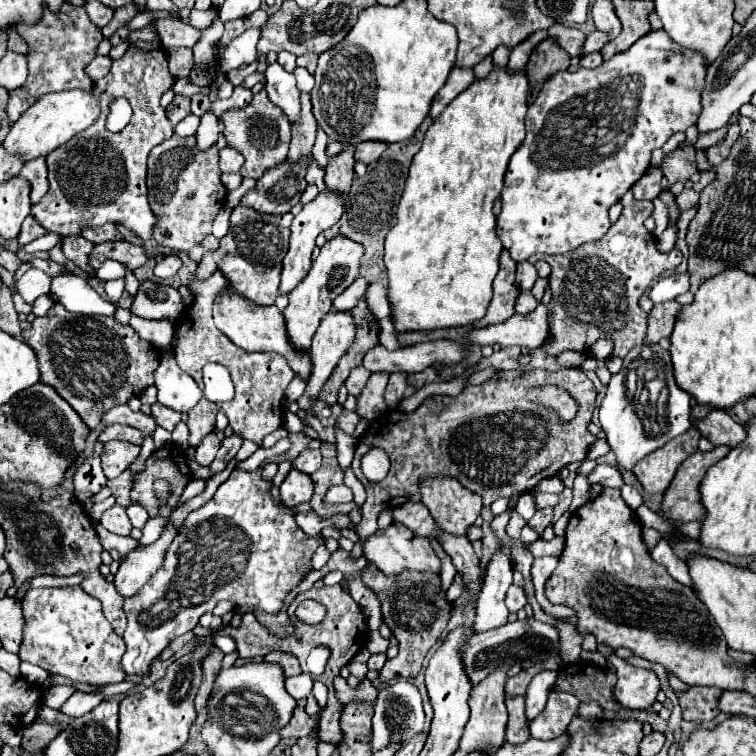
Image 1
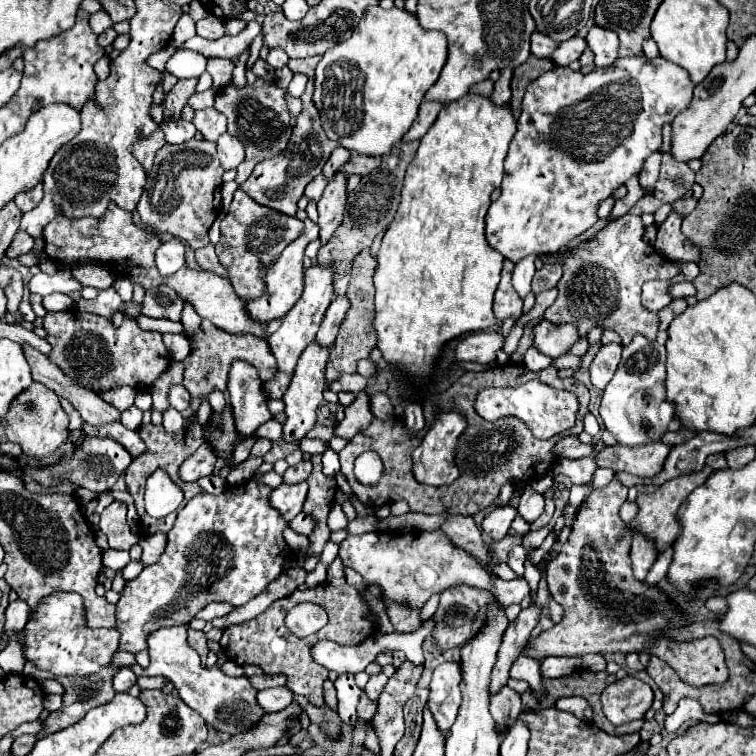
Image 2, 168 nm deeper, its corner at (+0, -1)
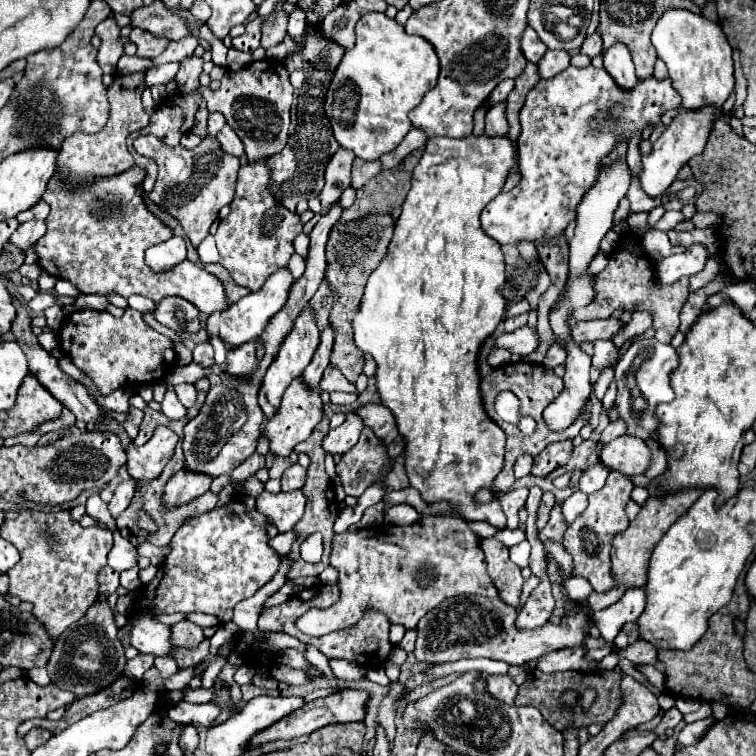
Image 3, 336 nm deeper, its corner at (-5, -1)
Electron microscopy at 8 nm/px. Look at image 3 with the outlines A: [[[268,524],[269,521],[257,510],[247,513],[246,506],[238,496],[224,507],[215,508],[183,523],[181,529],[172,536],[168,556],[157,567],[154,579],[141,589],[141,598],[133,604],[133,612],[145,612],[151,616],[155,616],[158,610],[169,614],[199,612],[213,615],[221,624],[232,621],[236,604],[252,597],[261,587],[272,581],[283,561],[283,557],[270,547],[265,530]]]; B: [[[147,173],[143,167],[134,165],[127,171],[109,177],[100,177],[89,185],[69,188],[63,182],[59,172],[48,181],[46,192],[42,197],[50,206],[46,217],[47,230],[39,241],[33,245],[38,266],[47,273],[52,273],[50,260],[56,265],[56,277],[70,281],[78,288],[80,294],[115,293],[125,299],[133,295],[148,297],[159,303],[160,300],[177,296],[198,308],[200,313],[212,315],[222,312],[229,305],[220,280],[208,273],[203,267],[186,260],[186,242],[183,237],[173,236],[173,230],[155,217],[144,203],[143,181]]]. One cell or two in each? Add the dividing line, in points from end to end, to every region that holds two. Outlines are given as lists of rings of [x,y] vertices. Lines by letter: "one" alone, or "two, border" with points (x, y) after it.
A: one
B: two, border (173, 236), (150, 246), (144, 252), (144, 261), (153, 270), (158, 271), (185, 260)

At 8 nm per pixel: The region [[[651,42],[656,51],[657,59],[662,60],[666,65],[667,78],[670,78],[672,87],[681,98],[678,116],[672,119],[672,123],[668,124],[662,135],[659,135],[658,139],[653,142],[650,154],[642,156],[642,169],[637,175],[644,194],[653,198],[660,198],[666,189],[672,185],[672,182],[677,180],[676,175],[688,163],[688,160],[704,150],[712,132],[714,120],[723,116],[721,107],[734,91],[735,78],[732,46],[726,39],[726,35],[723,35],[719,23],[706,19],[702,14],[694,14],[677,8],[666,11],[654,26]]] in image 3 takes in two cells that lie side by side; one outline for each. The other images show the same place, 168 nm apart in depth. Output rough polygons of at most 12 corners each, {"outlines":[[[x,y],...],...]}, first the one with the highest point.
{"outlines":[[[666,11],[651,34],[681,110],[721,110],[734,91],[719,23]],[[722,109],[679,110],[637,177],[663,196],[702,153]]]}

